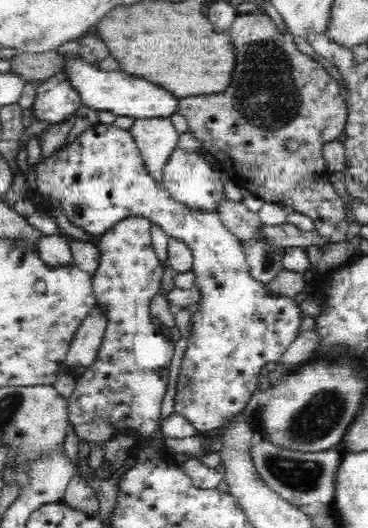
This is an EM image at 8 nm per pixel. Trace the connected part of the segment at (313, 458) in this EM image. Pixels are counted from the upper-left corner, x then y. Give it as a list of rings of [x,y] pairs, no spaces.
[[[259,442],[251,447],[251,457],[256,473],[274,492],[294,507],[331,506],[334,501],[335,475],[344,451],[330,448],[319,452],[295,452],[276,448],[272,442]]]

